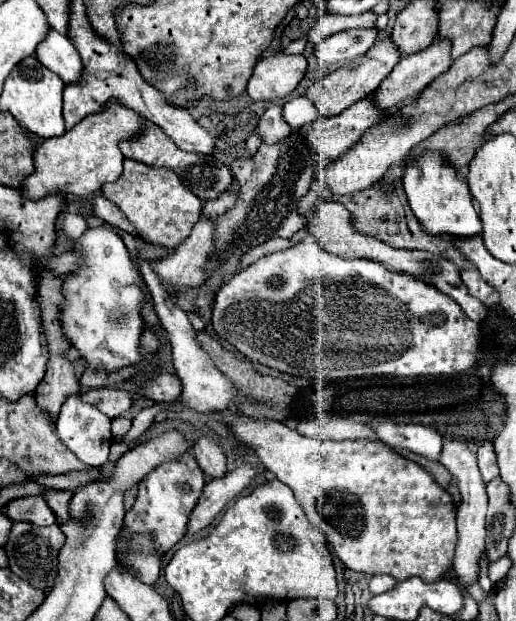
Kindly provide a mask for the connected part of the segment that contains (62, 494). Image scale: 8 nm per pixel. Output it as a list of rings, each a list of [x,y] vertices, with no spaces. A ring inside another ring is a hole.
[[[49,489],[45,493],[45,501],[49,503],[49,507],[57,515],[57,519],[65,519],[65,507],[69,503],[69,495],[71,495],[69,491],[57,491],[57,489]]]

